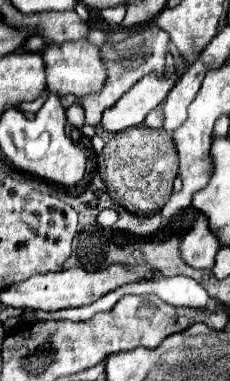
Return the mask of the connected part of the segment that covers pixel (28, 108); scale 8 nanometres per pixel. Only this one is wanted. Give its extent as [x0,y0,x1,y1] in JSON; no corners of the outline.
[19,90,49,113]

